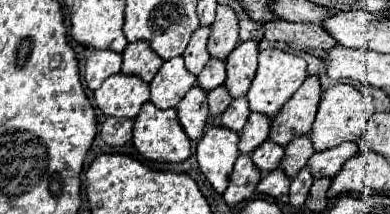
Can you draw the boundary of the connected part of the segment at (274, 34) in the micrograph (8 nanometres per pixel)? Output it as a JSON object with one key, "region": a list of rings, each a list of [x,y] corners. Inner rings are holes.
{"region":[[[268,21],[262,25],[268,41],[282,41],[294,49],[306,53],[322,53],[338,43],[324,31],[322,25],[316,23],[290,23],[290,21]]]}

